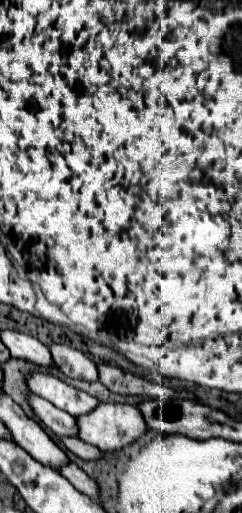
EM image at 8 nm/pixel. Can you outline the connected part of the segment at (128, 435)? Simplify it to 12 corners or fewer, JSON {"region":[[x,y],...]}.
{"region":[[100,404],[76,420],[80,438],[104,452],[148,430],[138,406]]}

